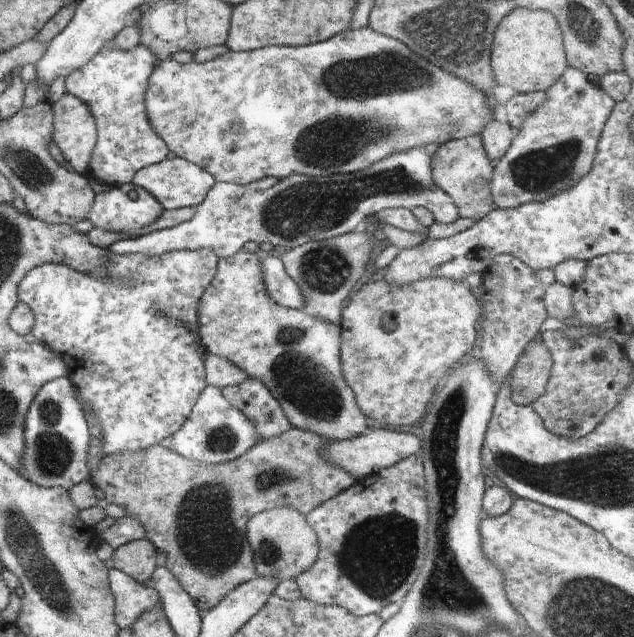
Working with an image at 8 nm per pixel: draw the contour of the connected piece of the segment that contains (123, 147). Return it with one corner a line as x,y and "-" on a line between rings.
111,42
90,59
86,65
83,65
80,70
74,71
66,78
66,92
82,100
95,119
96,145
93,147
90,166
86,174
93,175
94,179
110,184
110,188
113,188
115,184
118,186
123,183
131,183
138,170
161,162
169,154
168,146
154,131
146,113
147,81
157,63
159,61
156,56
143,45
137,45
137,48
130,51
122,51
113,47

